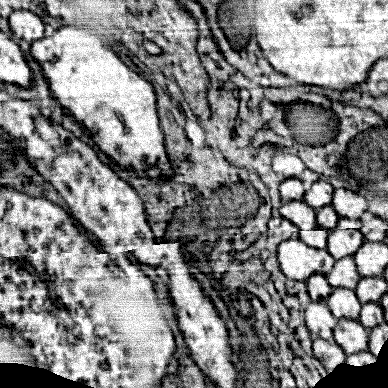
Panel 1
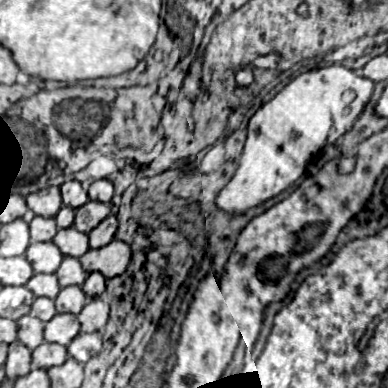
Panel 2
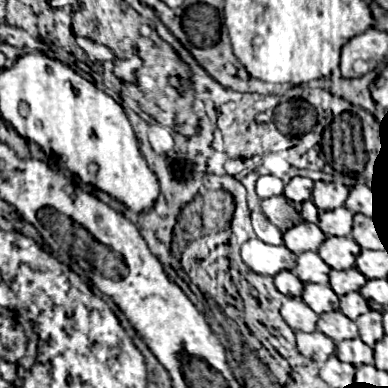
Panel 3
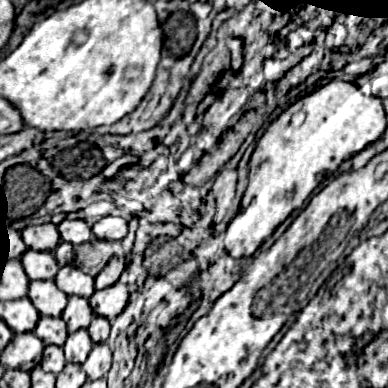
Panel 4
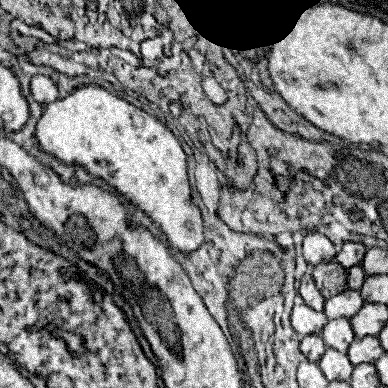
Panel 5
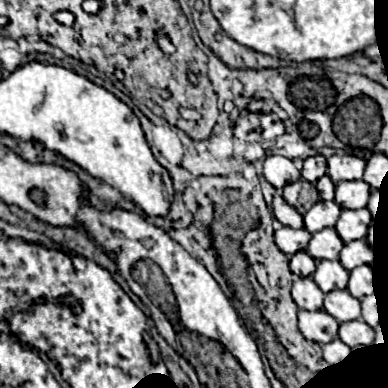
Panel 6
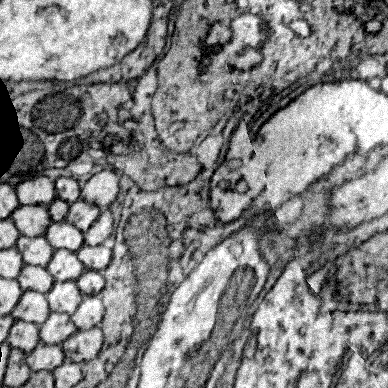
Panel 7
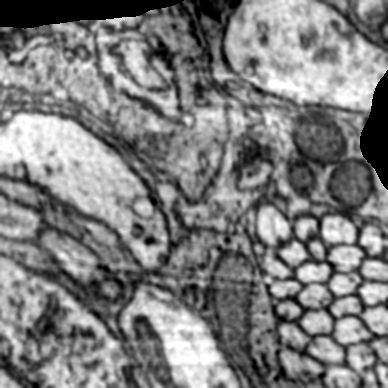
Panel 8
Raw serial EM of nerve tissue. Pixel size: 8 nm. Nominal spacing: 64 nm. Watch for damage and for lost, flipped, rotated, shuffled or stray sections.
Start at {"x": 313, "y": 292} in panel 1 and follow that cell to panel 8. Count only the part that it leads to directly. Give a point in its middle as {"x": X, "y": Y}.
{"x": 290, "y": 311}

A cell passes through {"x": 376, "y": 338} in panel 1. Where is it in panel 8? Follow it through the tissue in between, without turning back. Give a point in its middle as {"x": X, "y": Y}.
{"x": 360, "y": 357}

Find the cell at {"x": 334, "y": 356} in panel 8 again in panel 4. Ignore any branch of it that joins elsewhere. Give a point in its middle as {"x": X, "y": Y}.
{"x": 70, "y": 380}

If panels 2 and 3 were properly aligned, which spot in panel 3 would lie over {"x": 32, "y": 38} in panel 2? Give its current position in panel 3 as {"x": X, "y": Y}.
{"x": 319, "y": 39}

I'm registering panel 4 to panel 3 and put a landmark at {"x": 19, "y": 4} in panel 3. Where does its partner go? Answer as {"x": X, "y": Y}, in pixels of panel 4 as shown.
{"x": 346, "y": 34}

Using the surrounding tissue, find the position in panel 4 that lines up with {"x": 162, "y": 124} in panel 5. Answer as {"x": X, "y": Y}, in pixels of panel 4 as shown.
{"x": 274, "y": 125}

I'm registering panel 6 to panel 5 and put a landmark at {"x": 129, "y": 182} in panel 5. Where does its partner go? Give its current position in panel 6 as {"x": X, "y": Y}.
{"x": 87, "y": 155}

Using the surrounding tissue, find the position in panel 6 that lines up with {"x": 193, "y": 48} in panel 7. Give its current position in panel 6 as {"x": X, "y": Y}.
{"x": 173, "y": 43}

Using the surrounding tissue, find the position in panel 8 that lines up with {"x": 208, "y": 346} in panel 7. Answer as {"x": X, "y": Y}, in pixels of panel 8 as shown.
{"x": 173, "y": 381}

